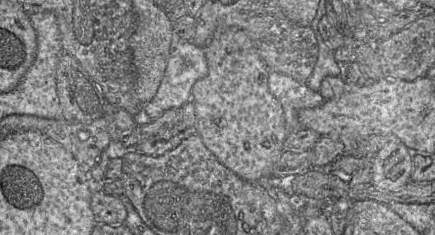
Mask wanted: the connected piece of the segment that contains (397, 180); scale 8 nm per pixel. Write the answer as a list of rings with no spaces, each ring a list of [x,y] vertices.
[[[391,142],[373,156],[372,185],[396,191],[411,181],[414,152],[402,142]]]

